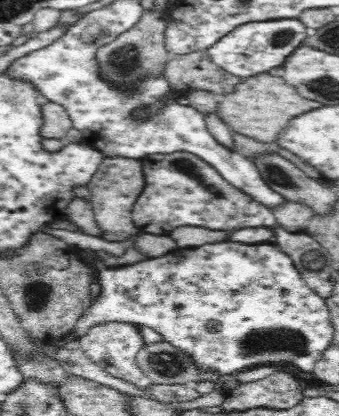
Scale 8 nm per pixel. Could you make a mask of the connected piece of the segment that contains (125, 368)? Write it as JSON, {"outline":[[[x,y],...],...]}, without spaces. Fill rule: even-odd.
{"outline":[[[110,322],[110,324],[95,326],[87,336],[80,338],[80,348],[110,376],[123,380],[127,384],[133,384],[137,390],[146,392],[152,388],[152,382],[141,372],[135,361],[135,356],[142,347],[144,347],[144,340],[140,337],[136,325],[123,324],[123,322]]]}

